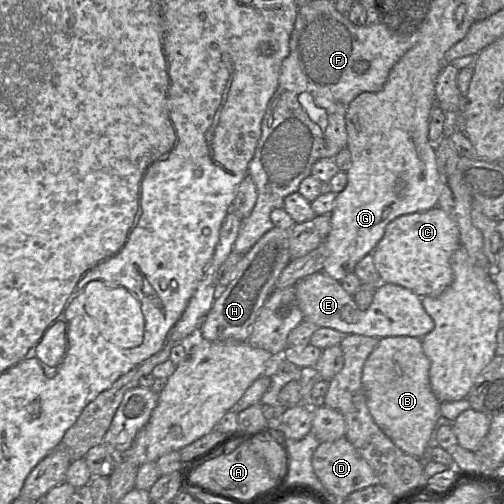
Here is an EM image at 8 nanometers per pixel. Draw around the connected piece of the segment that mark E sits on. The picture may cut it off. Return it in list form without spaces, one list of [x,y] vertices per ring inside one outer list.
[[[323,271],[308,275],[295,284],[296,299],[304,320],[318,327],[332,328],[344,335],[359,334],[384,338],[390,336],[411,336],[422,338],[431,332],[435,323],[425,311],[422,299],[411,290],[397,284],[381,282],[366,310],[360,310],[353,296],[349,295],[339,281]]]

